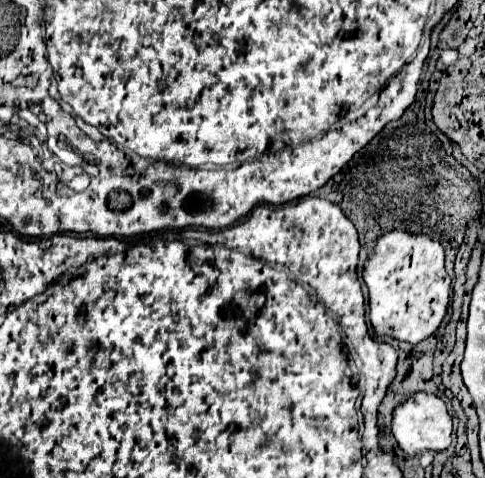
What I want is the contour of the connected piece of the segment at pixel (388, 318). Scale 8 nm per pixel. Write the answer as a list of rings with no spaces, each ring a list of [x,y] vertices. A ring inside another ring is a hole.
[[[401,228],[389,230],[375,240],[375,248],[363,264],[363,280],[369,288],[369,320],[373,324],[373,332],[379,336],[391,336],[401,342],[419,344],[429,338],[441,326],[447,306],[449,306],[449,290],[451,278],[445,270],[445,248],[439,240],[427,234],[411,234]]]

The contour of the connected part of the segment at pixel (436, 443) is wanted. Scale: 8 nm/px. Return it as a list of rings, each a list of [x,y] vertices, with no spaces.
[[[417,392],[405,404],[397,406],[393,412],[393,428],[391,428],[399,448],[409,456],[419,456],[423,452],[443,452],[451,444],[451,416],[439,396]]]

